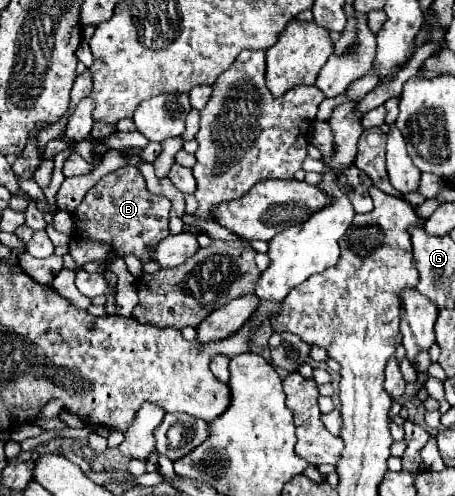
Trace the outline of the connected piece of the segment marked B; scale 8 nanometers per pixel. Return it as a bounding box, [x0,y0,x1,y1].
[72,166,170,264]

